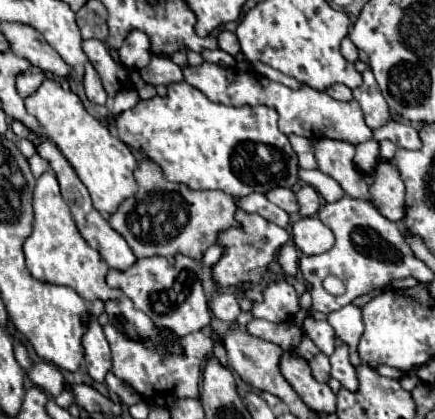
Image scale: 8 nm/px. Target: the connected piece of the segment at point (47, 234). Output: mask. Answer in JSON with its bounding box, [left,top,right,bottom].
[23,172,121,302]

